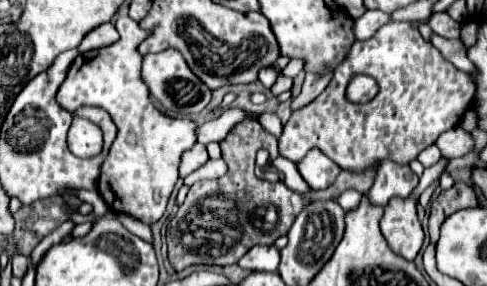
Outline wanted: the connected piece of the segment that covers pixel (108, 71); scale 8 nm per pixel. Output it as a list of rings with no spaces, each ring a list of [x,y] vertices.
[[[129,16],[119,18],[115,24],[121,38],[107,48],[79,54],[57,92],[57,102],[67,110],[97,106],[111,116],[119,132],[101,166],[99,194],[109,208],[153,224],[165,212],[169,194],[179,178],[177,166],[181,154],[195,144],[197,124],[191,120],[173,120],[151,104],[147,88],[141,84],[141,54],[137,52],[137,44],[147,38],[145,30]]]

